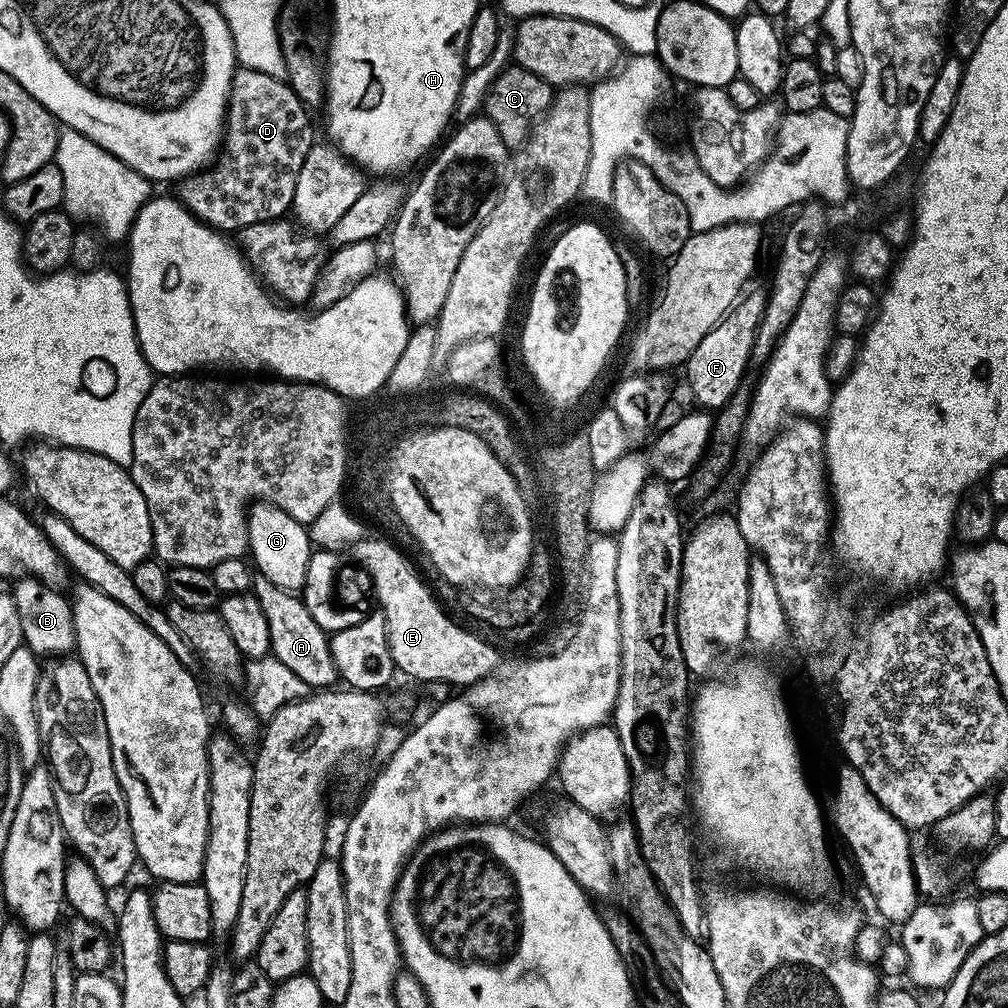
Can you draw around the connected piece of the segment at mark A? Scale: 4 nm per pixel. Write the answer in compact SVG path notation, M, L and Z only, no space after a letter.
M253 575L252 592L258 598L258 606L262 606L262 614L266 614L266 623L270 626L271 655L275 656L282 666L294 670L302 682L308 684L312 690L328 690L337 683L336 667L332 657L332 645L329 633L314 622L310 610L306 610L303 599L297 593L282 590L280 586L274 586L264 576Z

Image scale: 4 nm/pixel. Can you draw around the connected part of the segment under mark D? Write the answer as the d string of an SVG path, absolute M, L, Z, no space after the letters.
M237 67L232 76L228 106L224 114L222 147L211 166L179 181L180 203L203 224L225 234L239 233L241 228L254 226L254 222L281 219L293 207L298 172L314 143L312 120L308 116L311 116L309 109L305 108L287 82L260 70Z

